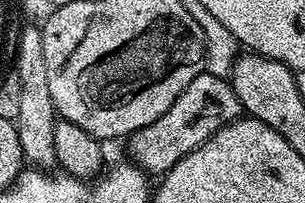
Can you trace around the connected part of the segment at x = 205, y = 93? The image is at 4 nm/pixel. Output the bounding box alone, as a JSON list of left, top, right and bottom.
[126,72,241,176]

